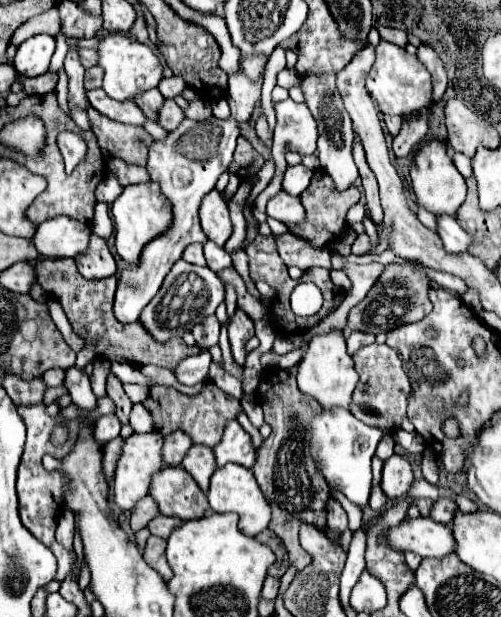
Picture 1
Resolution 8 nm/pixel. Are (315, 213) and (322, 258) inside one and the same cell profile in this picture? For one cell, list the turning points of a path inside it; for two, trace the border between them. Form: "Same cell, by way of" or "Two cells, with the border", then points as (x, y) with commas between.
Two cells, with the border (289, 231), (293, 232), (298, 238), (306, 239), (306, 242), (309, 242), (313, 247), (326, 247)

